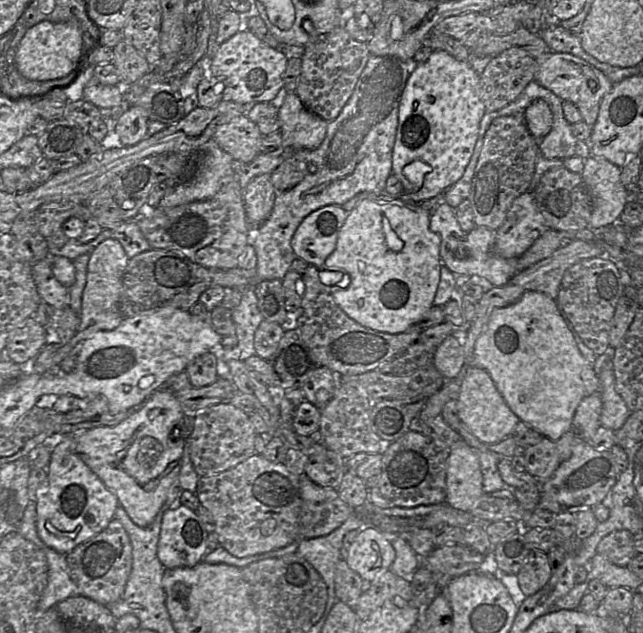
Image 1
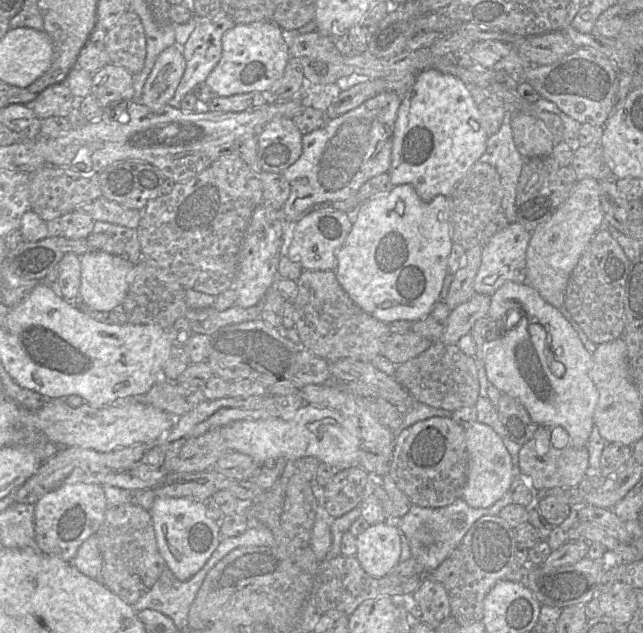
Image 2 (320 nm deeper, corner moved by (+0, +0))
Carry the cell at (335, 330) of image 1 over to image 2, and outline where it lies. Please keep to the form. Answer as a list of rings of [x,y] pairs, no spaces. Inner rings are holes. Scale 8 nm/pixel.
[[[303,270],[296,283],[298,294],[292,303],[296,310],[295,328],[302,348],[328,362],[344,358],[372,362],[378,355],[382,355],[391,335],[389,325],[355,304],[339,284],[335,271]]]

